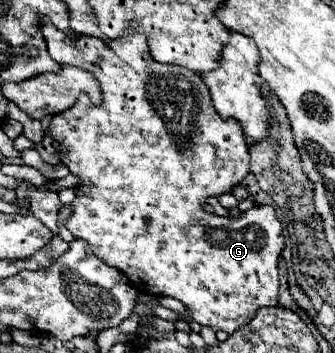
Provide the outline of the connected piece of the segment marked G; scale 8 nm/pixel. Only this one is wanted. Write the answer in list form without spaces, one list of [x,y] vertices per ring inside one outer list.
[[[41,16],[41,32],[51,58],[59,64],[75,64],[91,72],[99,80],[103,94],[101,104],[93,104],[87,94],[81,94],[71,110],[53,118],[47,132],[63,148],[63,164],[81,176],[77,198],[71,204],[73,216],[65,224],[67,230],[75,238],[87,240],[97,258],[119,268],[141,292],[181,300],[201,326],[231,334],[245,326],[257,308],[277,304],[277,260],[283,250],[283,230],[233,228],[231,224],[249,224],[249,220],[253,224],[269,224],[269,220],[257,220],[257,206],[233,220],[221,218],[203,212],[205,200],[197,200],[197,192],[201,192],[201,198],[229,192],[249,172],[249,150],[247,142],[243,142],[241,124],[237,120],[223,120],[215,112],[201,76],[181,66],[155,62],[149,56],[145,34],[139,32],[105,44],[101,38],[91,36],[71,38],[55,28],[47,16]]]

